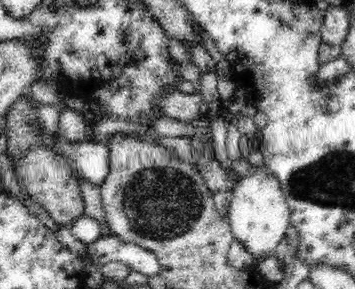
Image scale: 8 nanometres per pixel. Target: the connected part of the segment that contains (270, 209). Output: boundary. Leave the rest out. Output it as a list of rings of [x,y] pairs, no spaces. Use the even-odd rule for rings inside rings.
[[[264,167],[254,168],[252,174],[239,177],[231,199],[227,220],[234,239],[243,243],[256,259],[274,257],[277,245],[283,241],[291,225],[290,210],[279,180]]]

